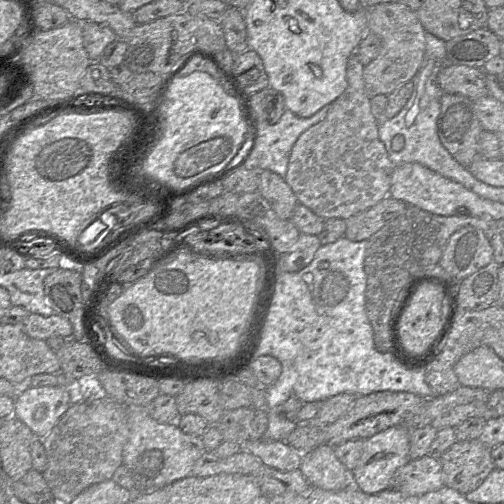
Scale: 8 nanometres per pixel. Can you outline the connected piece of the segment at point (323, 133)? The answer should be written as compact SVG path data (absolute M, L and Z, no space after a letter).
M353 54L347 62L346 90L332 103L326 117L304 131L295 142L285 181L298 203L323 219L350 218L389 195L394 165L379 139L363 79L364 66Z

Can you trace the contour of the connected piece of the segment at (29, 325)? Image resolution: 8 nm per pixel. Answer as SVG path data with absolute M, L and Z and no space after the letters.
M30 313L22 321L23 331L34 339L47 340L52 336L63 336L72 338L73 327L71 322L60 316L43 316L36 313Z

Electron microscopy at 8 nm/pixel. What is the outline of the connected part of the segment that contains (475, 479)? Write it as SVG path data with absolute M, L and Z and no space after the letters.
M457 441L439 459L445 487L463 495L478 488L495 469L491 449L481 441Z

